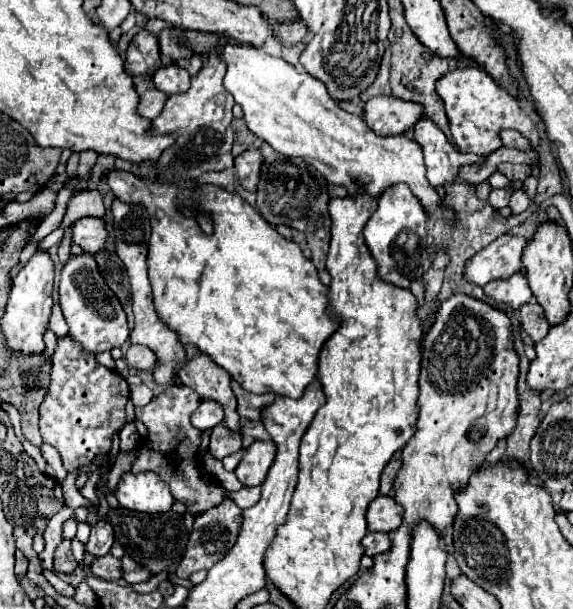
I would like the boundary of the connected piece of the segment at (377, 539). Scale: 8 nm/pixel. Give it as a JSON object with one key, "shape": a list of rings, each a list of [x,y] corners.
{"shape":[[[368,532],[362,540],[362,548],[366,556],[376,556],[380,552],[386,552],[390,544],[390,538],[386,532]]]}

